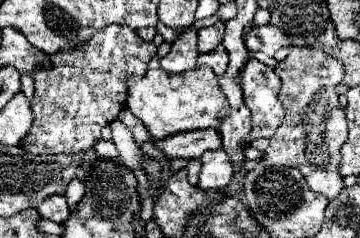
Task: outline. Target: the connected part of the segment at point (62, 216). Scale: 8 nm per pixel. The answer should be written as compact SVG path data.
M61 194L47 198L37 210L39 210L41 218L51 220L51 222L65 222L71 216L67 202L65 202L65 196L61 196Z

